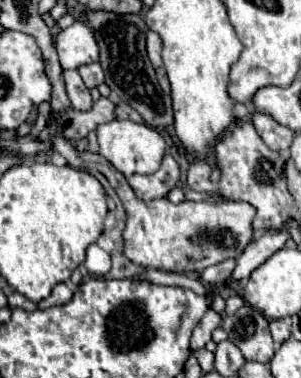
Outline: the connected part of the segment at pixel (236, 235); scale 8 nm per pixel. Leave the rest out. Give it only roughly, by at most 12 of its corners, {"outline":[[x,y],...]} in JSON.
{"outline":[[43,129],[75,169],[97,169],[125,207],[123,255],[197,273],[251,241],[243,201],[141,201],[101,155]]}

